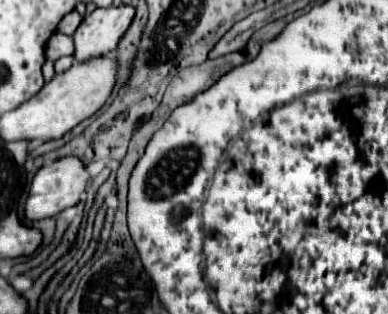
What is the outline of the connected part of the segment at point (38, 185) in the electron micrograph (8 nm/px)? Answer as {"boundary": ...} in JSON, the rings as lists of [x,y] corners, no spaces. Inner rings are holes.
{"boundary":[[[62,157],[62,159],[54,161],[52,165],[42,167],[36,173],[34,183],[30,187],[30,195],[26,201],[26,217],[28,219],[46,219],[46,217],[58,215],[66,207],[76,205],[80,201],[80,195],[86,191],[88,181],[90,181],[90,175],[84,167],[82,159],[78,159],[78,157]]]}

